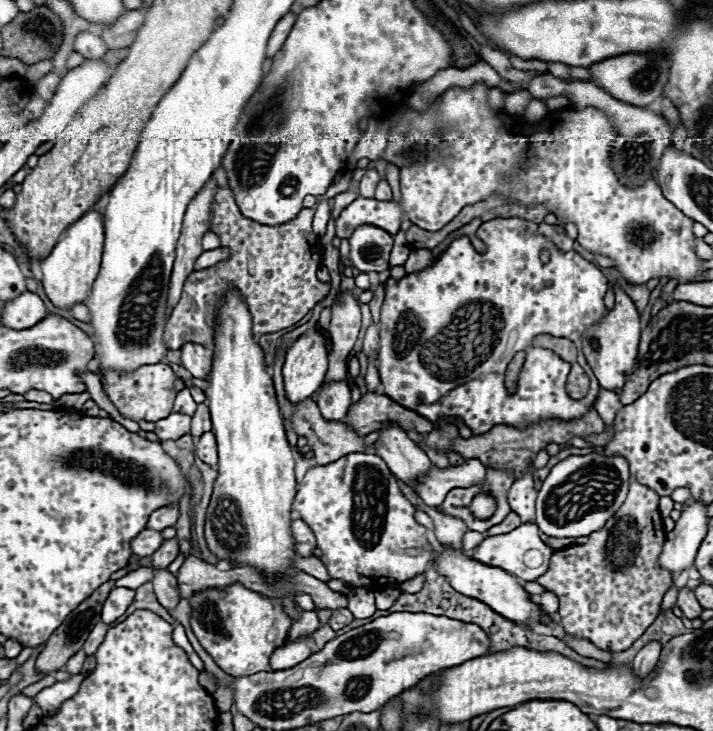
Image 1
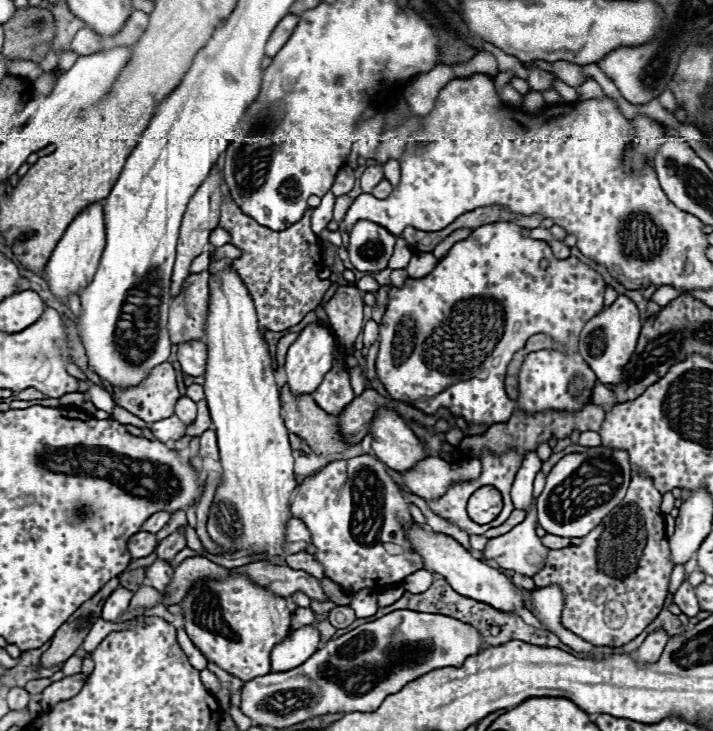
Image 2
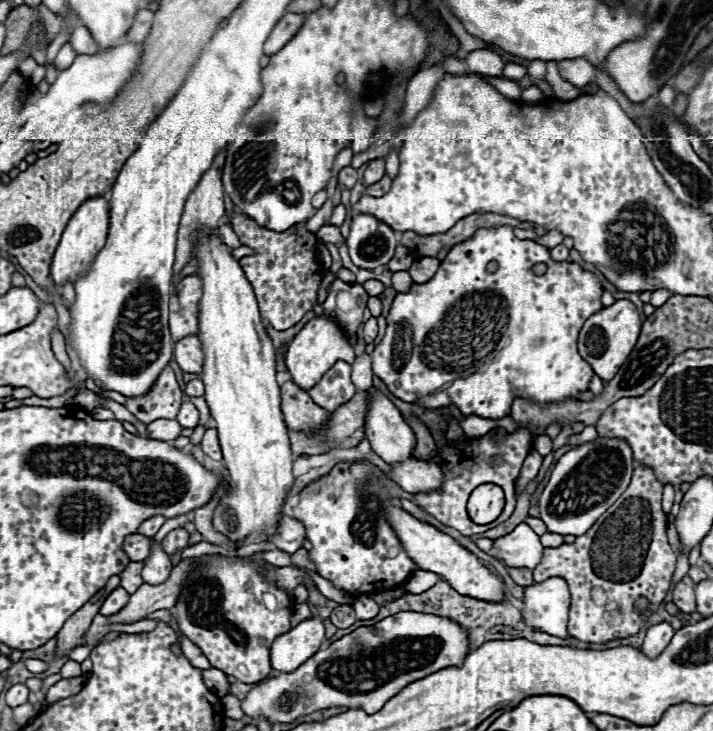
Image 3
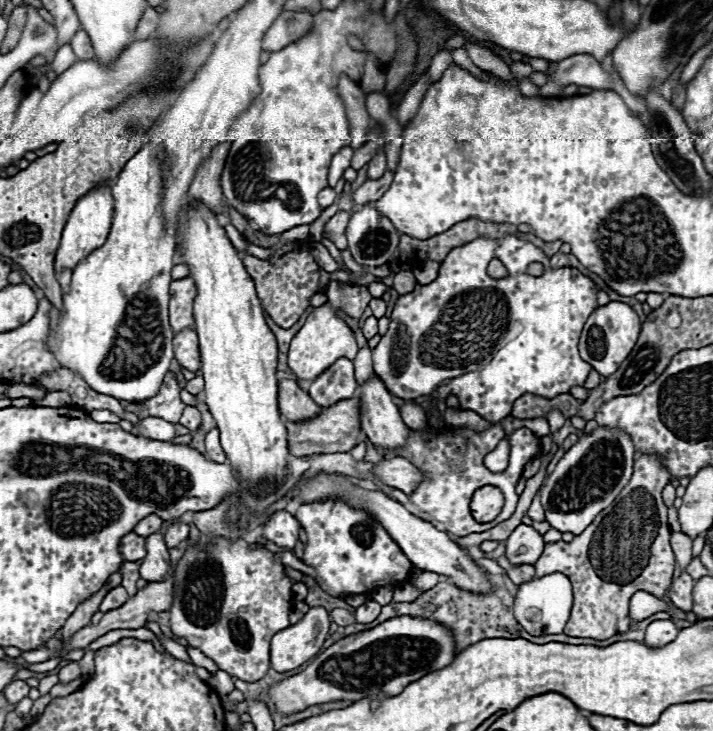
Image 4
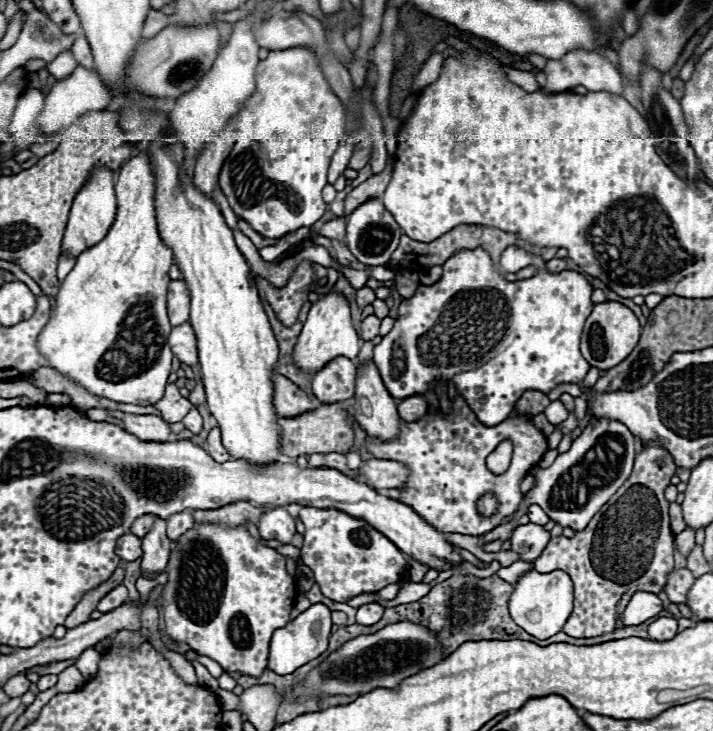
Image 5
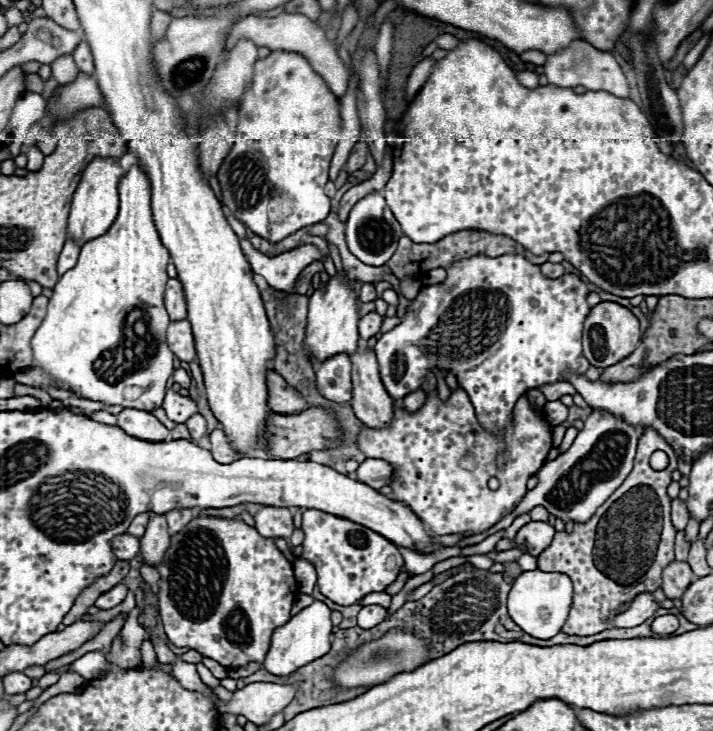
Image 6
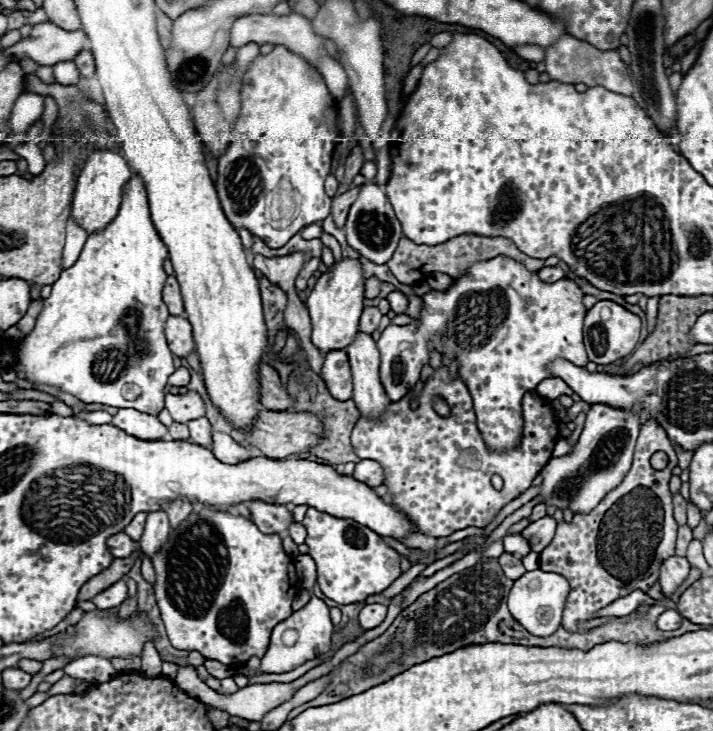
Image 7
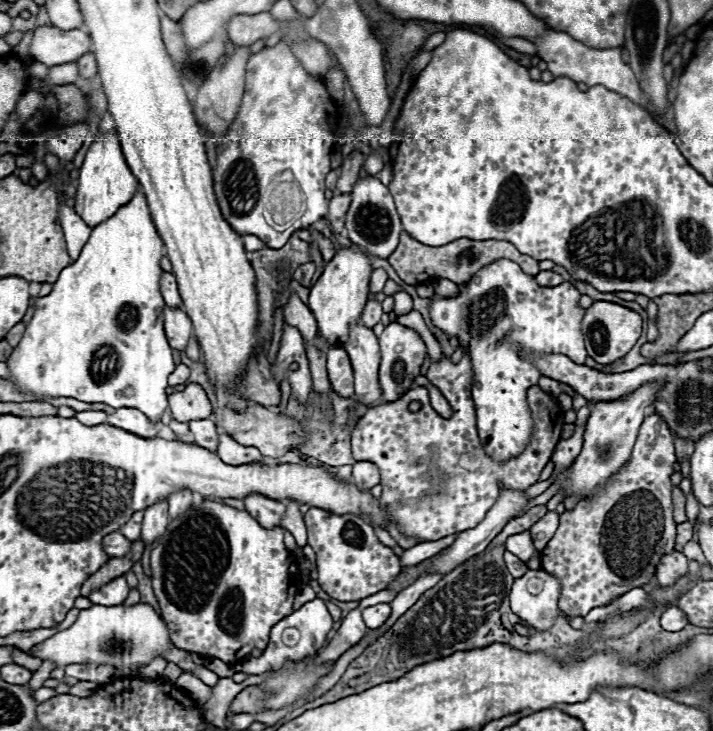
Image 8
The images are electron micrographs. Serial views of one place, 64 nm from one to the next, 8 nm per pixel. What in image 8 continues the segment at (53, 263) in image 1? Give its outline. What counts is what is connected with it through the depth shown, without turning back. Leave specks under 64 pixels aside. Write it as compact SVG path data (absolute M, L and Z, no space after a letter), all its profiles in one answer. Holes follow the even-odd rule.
M100 132L96 136L96 140L90 144L84 164L80 168L74 210L82 216L82 220L88 226L98 226L106 218L114 216L120 206L128 204L128 200L132 200L136 190L138 190L138 180L134 178L134 174L130 172L130 168L124 160L124 154L120 150L116 134Z

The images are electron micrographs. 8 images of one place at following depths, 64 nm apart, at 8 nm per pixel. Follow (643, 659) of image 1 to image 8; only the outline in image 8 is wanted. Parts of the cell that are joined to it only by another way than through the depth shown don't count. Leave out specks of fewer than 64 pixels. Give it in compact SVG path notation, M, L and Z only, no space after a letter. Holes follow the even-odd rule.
M672 604L672 606L668 606L666 612L662 614L660 624L662 624L662 628L668 630L668 632L678 632L678 630L686 628L690 622L688 622L686 614L684 614L676 604Z

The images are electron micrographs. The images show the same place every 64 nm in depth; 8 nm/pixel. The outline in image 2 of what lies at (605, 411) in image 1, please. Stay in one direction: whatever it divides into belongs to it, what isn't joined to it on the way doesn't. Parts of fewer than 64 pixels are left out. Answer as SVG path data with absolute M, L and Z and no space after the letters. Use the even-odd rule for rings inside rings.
M596 382L594 394L592 394L592 402L594 402L594 404L602 404L604 410L610 410L610 408L616 404L616 398L614 398L614 394L612 394L604 384Z

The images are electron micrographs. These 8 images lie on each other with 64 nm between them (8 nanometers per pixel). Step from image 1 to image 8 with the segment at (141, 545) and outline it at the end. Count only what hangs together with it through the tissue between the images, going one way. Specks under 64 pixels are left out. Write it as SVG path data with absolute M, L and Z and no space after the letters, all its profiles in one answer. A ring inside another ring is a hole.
M110 532L108 536L104 536L102 544L108 556L124 556L130 548L130 540L126 540L120 532Z

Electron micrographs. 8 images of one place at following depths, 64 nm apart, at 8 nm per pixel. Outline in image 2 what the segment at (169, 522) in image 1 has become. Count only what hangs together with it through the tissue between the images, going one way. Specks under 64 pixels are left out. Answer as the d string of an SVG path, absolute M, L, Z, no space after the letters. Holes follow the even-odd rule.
M156 512L142 524L142 528L144 528L144 532L158 532L168 520L170 520L168 512Z

